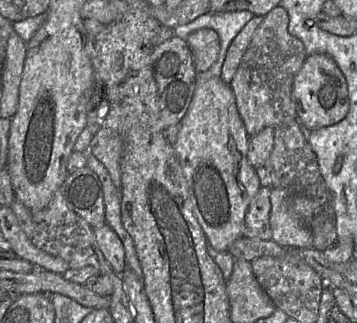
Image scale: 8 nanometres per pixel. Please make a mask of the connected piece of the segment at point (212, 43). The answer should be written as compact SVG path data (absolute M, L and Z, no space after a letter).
M202 28L190 33L186 39L197 72L207 71L216 61L220 50L219 35L214 29Z

